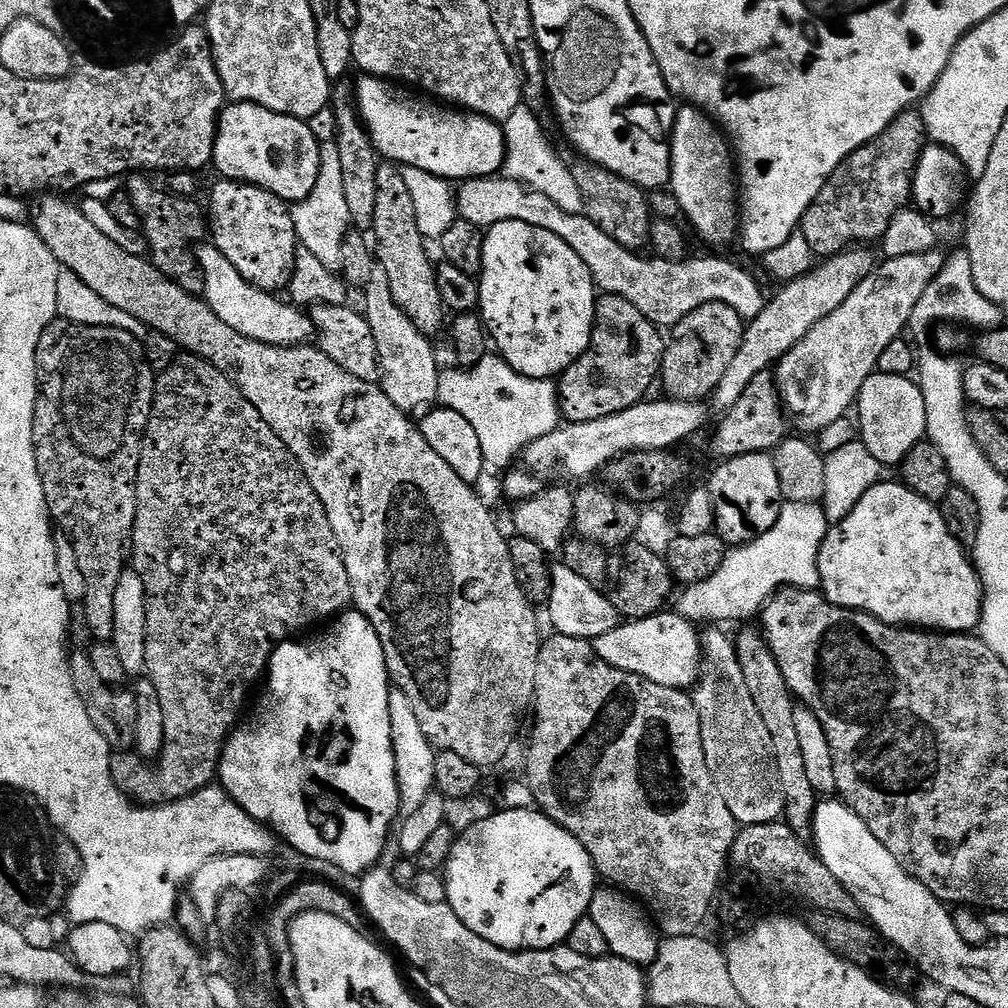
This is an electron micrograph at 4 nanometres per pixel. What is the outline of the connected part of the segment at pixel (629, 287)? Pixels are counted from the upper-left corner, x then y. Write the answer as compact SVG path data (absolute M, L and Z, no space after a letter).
M505 176L465 180L457 187L456 197L459 219L478 225L482 230L498 222L512 220L524 221L558 234L582 258L599 291L605 295L626 298L638 307L647 320L661 329L671 329L683 316L710 302L734 306L734 310L738 310L738 314L748 322L764 309L766 295L760 289L759 282L746 269L728 260L715 260L712 256L705 260L662 260L651 255L642 257L641 253L621 246L588 216L562 210L546 194L534 191L517 180Z

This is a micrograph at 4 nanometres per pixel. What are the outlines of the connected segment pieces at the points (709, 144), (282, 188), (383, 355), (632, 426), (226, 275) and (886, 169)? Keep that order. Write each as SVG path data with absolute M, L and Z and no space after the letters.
M684 106L677 111L676 125L672 127L670 190L680 199L681 213L686 220L688 216L693 230L706 243L720 248L732 239L737 239L740 231L740 206L734 152L721 125L701 108Z
M232 102L220 113L220 123L216 126L216 145L212 155L214 168L226 180L239 180L246 184L253 184L265 188L282 201L295 202L305 200L314 190L314 182L318 182L320 169L320 145L312 133L311 123L299 120L286 114L278 114L274 110L266 110L257 104L241 104Z
M378 266L374 274L370 274L370 282L368 287L363 289L362 296L364 296L364 305L362 305L364 317L370 322L370 330L374 330L374 342L378 342L378 358L380 359L378 383L380 387L388 395L390 402L394 402L394 406L398 406L403 412L416 414L416 411L419 413L421 410L431 409L437 403L438 378L442 371L441 365L436 365L436 352L432 349L433 341L422 335L418 326L414 326L414 322L406 318L398 302L394 302L390 278L386 276L386 270L382 266Z
M649 399L594 422L565 423L550 434L530 442L523 449L523 467L533 474L556 472L561 468L568 476L592 478L609 460L616 460L627 452L663 452L675 449L675 444L680 444L687 436L695 434L696 427L704 420L705 405L694 400L663 399Z
M200 252L200 269L204 272L204 295L203 299L208 301L210 310L231 326L238 330L238 334L246 334L246 338L254 338L258 342L267 344L281 344L287 348L293 346L304 346L313 339L314 329L311 315L304 316L297 305L287 299L279 300L279 295L264 292L261 288L255 288L220 252Z
M909 110L898 114L878 138L863 144L854 154L850 154L830 174L830 178L818 190L818 198L806 210L806 214L800 219L799 232L810 242L810 250L813 257L827 258L837 256L840 252L847 252L853 246L864 246L867 240L883 241L886 230L894 218L894 214L903 212L909 207L912 199L912 183L914 182L914 170L918 166L918 158L926 147L928 132L924 128L924 117L919 111Z

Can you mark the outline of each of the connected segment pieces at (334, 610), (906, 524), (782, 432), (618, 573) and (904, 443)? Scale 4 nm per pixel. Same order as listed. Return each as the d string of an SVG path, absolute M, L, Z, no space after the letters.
M191 354L177 355L175 362L165 372L159 373L156 394L152 402L152 413L144 430L140 446L140 465L136 475L136 517L132 527L130 564L139 574L148 595L146 606L146 658L144 666L147 679L154 682L158 698L162 702L164 744L160 755L153 763L132 750L120 750L110 762L110 774L116 788L123 796L140 806L159 806L174 800L183 800L201 789L209 787L217 779L218 761L221 749L237 727L236 719L244 708L244 695L256 684L256 679L265 675L268 660L278 645L295 637L296 632L316 624L319 620L331 621L341 615L352 604L352 587L338 538L330 530L330 518L314 494L314 486L300 469L300 463L290 454L290 450L266 426L262 414L244 397L242 390L222 370L218 370L209 360Z
M885 482L866 490L866 494L862 494L862 502L858 502L858 506L854 506L854 510L850 510L850 514L846 514L842 522L829 527L828 537L822 542L818 560L820 588L830 603L859 612L869 612L874 618L887 624L911 626L917 630L967 633L980 627L980 613L984 610L984 590L980 586L980 575L976 573L975 563L970 559L969 553L967 556L964 552L967 552L965 545L959 544L954 534L950 534L939 507L933 501L914 494L914 490L910 490L903 482Z
M771 371L755 376L750 386L742 390L742 398L738 398L738 402L734 402L734 406L727 408L726 414L721 416L724 417L712 436L712 452L720 460L755 452L771 453L790 435L790 420L780 399L776 377Z
M629 542L623 548L613 551L608 558L608 584L610 591L610 599L613 606L620 612L621 617L625 621L641 620L647 616L655 616L657 612L665 607L664 604L668 599L671 601L672 588L674 589L674 577L671 568L668 567L667 559L661 553L654 550L648 550L639 542Z
M877 371L866 382L860 391L860 399L854 405L855 411L860 411L858 417L858 436L878 458L878 462L889 466L899 466L914 450L914 446L925 439L926 402L922 398L922 390L915 379L894 374L882 374Z

